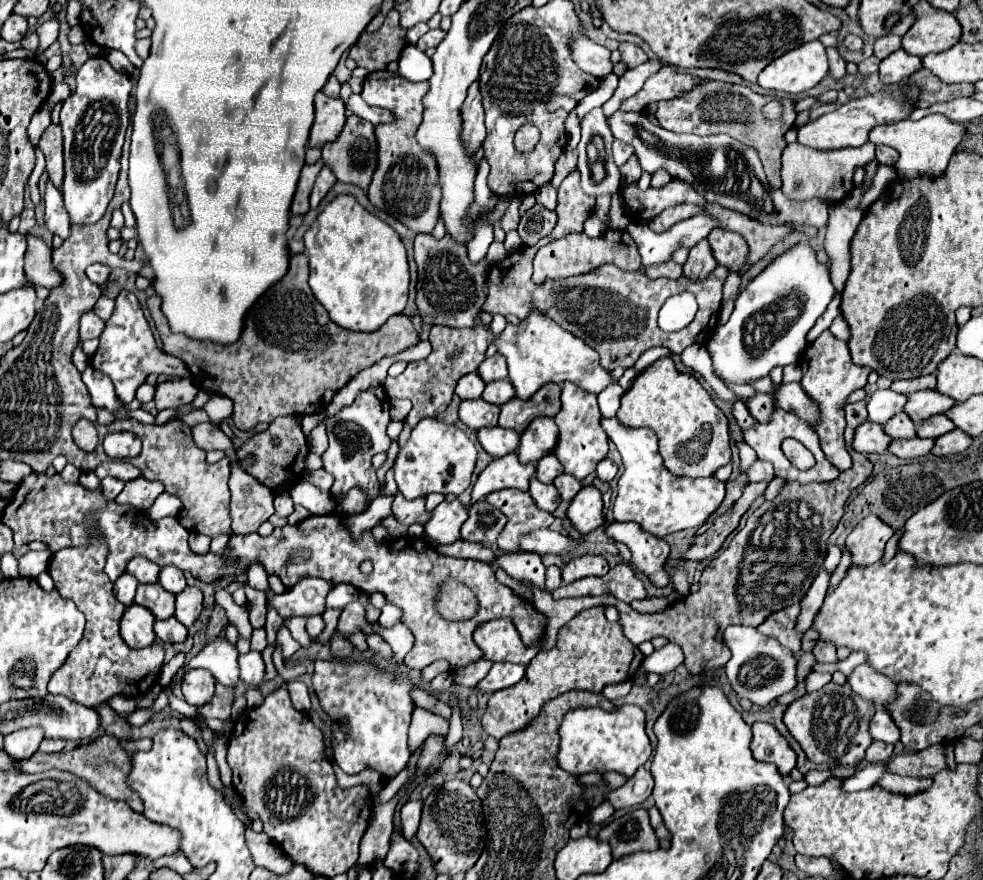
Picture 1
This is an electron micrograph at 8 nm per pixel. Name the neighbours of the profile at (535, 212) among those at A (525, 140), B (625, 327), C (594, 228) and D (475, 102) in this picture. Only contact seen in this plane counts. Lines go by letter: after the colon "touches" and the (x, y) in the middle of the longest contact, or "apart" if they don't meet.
A: apart
B: touches (547, 235)
C: apart
D: apart

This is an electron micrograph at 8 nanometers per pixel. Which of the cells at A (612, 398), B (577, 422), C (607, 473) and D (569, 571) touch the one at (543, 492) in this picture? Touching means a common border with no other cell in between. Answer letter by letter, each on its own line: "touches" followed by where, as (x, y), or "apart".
A: apart
B: apart
C: apart
D: apart

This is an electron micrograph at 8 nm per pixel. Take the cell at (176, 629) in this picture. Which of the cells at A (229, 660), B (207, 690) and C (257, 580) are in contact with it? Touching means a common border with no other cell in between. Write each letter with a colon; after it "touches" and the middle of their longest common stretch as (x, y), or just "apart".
A: apart
B: apart
C: apart

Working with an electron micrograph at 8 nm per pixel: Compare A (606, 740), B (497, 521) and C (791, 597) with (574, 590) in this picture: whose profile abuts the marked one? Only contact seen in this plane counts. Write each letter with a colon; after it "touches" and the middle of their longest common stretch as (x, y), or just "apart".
A: apart
B: apart
C: touches (589, 595)

